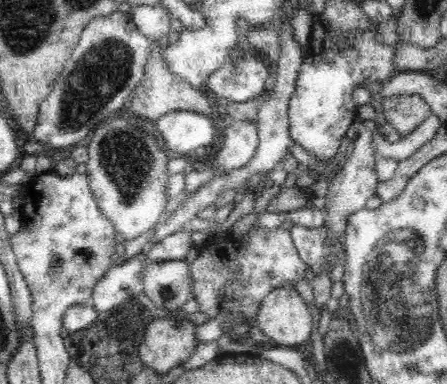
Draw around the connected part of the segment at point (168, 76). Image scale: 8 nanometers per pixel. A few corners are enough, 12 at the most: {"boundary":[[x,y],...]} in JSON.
{"boundary":[[151,41],[130,115],[157,121],[181,110],[213,116],[215,104],[170,71]]}

